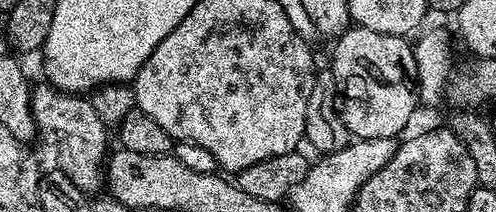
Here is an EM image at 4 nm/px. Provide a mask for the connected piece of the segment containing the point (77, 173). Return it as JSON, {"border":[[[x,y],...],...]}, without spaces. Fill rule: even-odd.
{"border":[[[41,81],[37,87],[35,84],[31,92],[32,116],[38,135],[41,140],[44,138],[45,145],[56,154],[55,166],[66,173],[66,177],[70,177],[78,189],[86,193],[99,192],[106,183],[106,156],[110,151],[109,128],[102,117],[98,117],[91,98],[71,91],[59,91],[47,81]]]}

